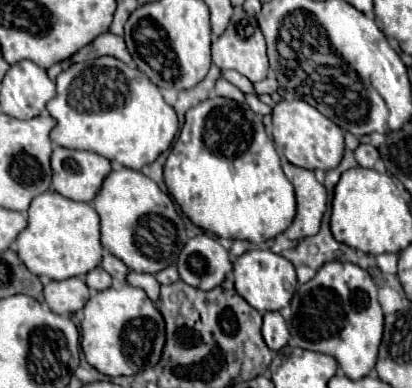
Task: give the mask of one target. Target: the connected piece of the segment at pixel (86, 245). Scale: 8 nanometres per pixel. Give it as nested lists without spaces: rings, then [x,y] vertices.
[[[45,192],[29,206],[27,228],[17,236],[17,254],[29,272],[51,280],[85,276],[101,264],[103,246],[99,240],[99,214],[87,202],[75,202],[59,192]]]

